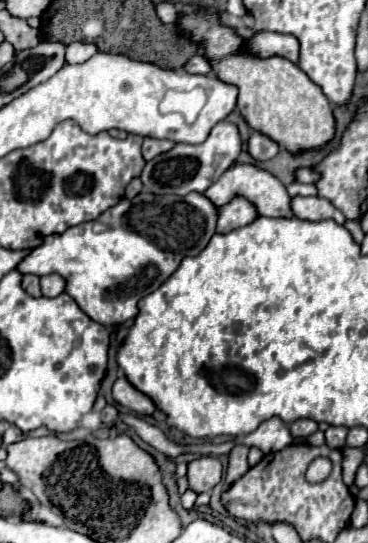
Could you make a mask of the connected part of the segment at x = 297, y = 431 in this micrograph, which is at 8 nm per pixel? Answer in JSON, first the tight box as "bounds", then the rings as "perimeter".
{"bounds":[290,419,318,437],"perimeter":[[[298,419],[290,423],[290,433],[294,437],[308,437],[318,430],[318,423],[312,419]]]}

